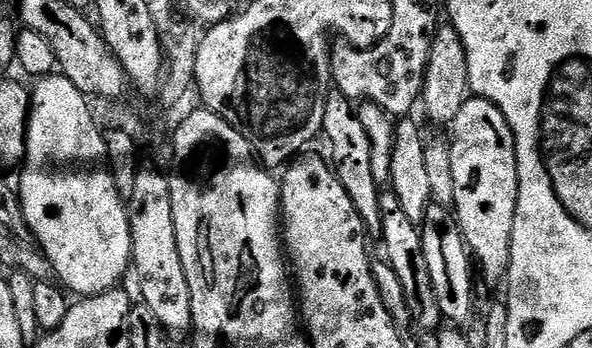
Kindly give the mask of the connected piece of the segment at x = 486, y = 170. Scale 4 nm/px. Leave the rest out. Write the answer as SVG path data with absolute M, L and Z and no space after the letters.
M474 95L467 98L465 107L457 111L457 119L449 126L449 140L453 155L453 187L455 203L453 212L459 220L459 230L465 239L468 250L477 262L477 269L483 272L487 281L502 282L511 262L511 240L513 239L513 219L517 215L517 195L519 176L517 175L517 151L515 136L499 108L492 101Z

